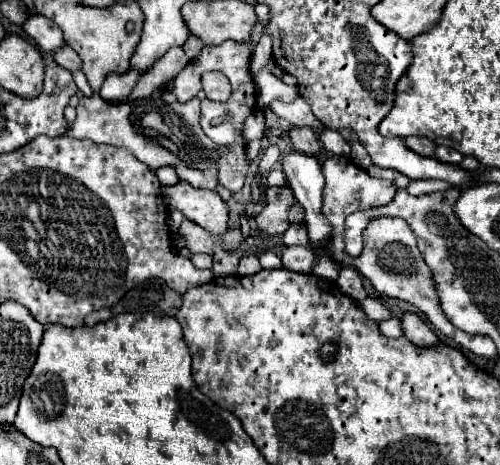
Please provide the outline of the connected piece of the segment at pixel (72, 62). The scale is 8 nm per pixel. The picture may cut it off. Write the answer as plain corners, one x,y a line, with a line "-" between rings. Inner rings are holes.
60,47
56,53
54,53
54,61
62,67
66,67
68,71
74,71
74,69
80,69
82,63
80,63
80,57
70,49
70,47

